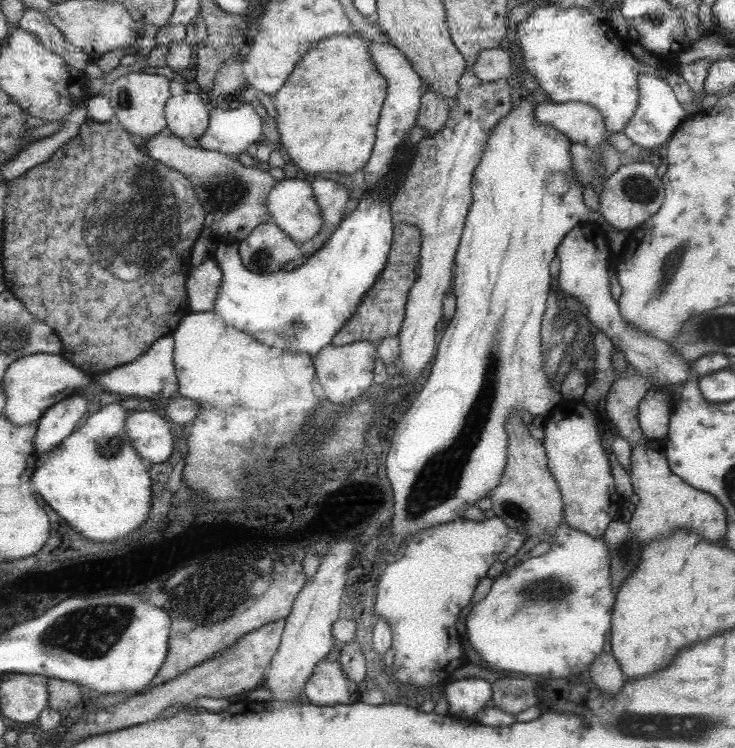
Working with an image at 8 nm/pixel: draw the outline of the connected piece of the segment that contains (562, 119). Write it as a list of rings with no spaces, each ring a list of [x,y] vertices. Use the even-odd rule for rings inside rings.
[[[544,101],[537,105],[536,120],[587,149],[595,149],[605,141],[604,118],[591,104]]]

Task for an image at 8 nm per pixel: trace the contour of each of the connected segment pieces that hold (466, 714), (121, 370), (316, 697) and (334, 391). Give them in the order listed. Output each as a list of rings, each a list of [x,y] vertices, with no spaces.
[[[479,678],[458,679],[444,686],[447,714],[459,720],[475,720],[475,716],[492,698],[492,683]]]
[[[172,335],[161,337],[155,340],[148,348],[149,352],[141,355],[132,363],[112,368],[111,372],[97,375],[92,381],[97,383],[102,389],[111,390],[115,394],[125,394],[125,396],[141,396],[141,398],[169,398],[176,396],[177,379],[175,376],[172,350],[174,340]]]
[[[322,659],[304,684],[303,694],[319,707],[353,704],[359,700],[361,688],[344,673],[339,661]]]
[[[363,340],[349,344],[329,344],[312,356],[315,370],[315,384],[319,394],[331,402],[343,403],[345,400],[357,398],[373,386],[374,362],[376,361],[376,347],[374,342]]]

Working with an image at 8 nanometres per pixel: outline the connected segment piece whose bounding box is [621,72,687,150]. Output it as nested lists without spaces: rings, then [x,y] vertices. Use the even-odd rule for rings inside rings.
[[[640,73],[639,103],[633,117],[621,132],[633,143],[634,148],[641,147],[651,150],[651,148],[669,141],[686,117],[684,107],[676,99],[672,87],[667,86],[667,82],[663,82],[663,79],[653,78],[653,74]]]

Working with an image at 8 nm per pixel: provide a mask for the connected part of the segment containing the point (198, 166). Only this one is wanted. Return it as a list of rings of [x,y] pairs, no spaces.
[[[159,132],[155,136],[147,137],[142,144],[150,157],[177,172],[184,173],[192,181],[197,200],[210,217],[209,227],[213,236],[219,236],[221,240],[243,240],[257,225],[271,222],[265,202],[269,191],[275,187],[275,181],[269,173],[253,166],[245,167],[233,156],[203,150],[200,147],[191,148],[189,143],[179,140],[179,137],[169,132]]]

